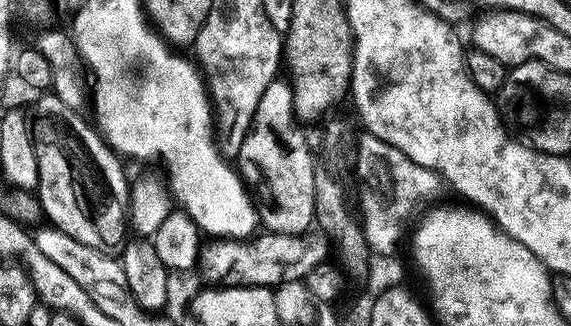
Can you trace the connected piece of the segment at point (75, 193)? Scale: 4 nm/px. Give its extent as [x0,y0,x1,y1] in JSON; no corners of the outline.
[31,94,131,254]

